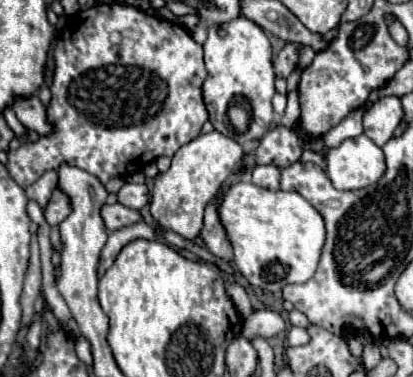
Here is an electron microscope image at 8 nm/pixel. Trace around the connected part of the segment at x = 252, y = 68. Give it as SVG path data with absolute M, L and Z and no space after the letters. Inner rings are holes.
M239 16L227 24L211 26L209 36L203 44L205 48L205 66L209 70L209 76L203 84L203 98L209 110L209 120L213 122L215 130L223 132L225 136L235 138L239 144L245 144L249 140L261 138L273 120L273 108L271 98L275 94L273 80L273 64L271 64L271 42L265 36L265 32L245 16ZM235 98L245 98L245 106L249 106L249 124L245 132L237 132L227 118L229 104L235 102Z

